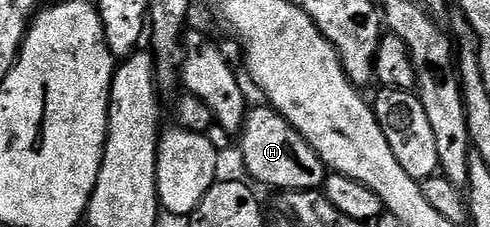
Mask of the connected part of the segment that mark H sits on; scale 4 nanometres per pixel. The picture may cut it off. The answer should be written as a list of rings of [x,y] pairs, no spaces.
[[[252,108],[243,120],[237,147],[238,143],[243,152],[243,165],[247,168],[246,176],[252,182],[272,185],[275,191],[315,191],[325,180],[325,166],[317,151],[313,151],[306,139],[275,109]]]

